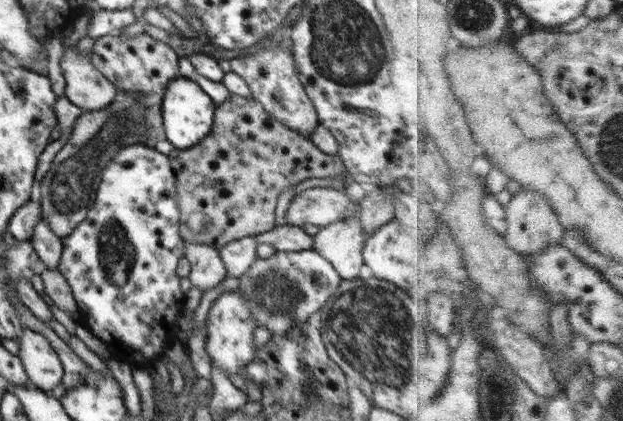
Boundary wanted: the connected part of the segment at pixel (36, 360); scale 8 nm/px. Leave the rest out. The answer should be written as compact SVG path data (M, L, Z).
M28 328L17 337L17 342L17 356L21 359L28 380L38 390L50 394L61 383L63 377L61 359L52 349L51 342L42 333Z

